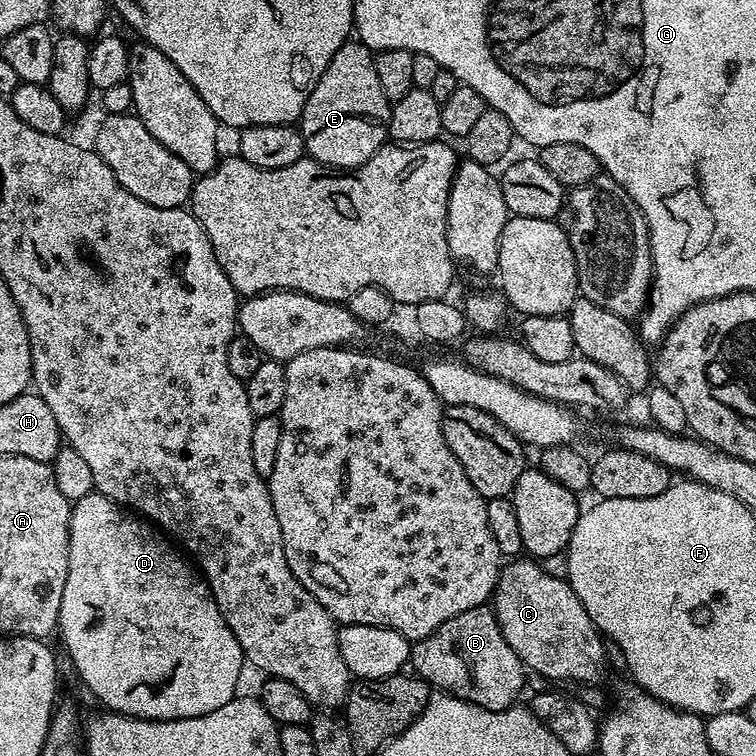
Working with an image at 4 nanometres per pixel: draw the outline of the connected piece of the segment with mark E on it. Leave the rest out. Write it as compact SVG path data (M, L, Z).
M349 42L340 47L338 54L330 58L330 66L318 78L318 86L306 98L298 127L304 137L304 150L311 159L337 170L360 168L389 139L388 123L392 117L392 104L382 94L382 82L378 82L378 70L374 70L376 61L373 49L359 42Z

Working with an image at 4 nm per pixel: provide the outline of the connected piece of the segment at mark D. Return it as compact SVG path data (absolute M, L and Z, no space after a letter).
M94 490L86 498L72 504L68 573L66 574L66 590L62 590L58 636L64 639L64 648L68 651L68 656L72 659L81 682L104 703L103 707L119 712L122 716L135 716L137 720L198 718L202 714L219 710L221 706L226 706L226 702L236 699L238 695L236 687L240 684L240 675L243 674L244 668L246 669L242 646L238 646L238 638L234 638L234 630L226 626L226 618L222 618L222 610L218 610L218 602L214 602L214 594L204 583L203 575L179 551L176 553L167 542L169 543L147 519L136 514L129 514L121 505L115 504L113 500L106 498L100 492Z

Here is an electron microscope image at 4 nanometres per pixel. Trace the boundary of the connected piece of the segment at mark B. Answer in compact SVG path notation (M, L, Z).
M491 607L462 610L450 622L442 622L426 638L412 644L410 668L433 689L447 692L467 704L477 704L486 710L501 712L513 707L524 688L526 669L514 654L510 642L502 638L502 630Z

